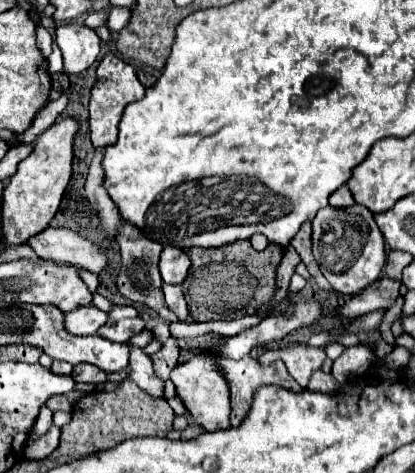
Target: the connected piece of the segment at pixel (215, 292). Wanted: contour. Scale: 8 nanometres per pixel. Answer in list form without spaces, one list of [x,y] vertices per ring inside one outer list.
[[[236,240],[232,244],[220,246],[220,248],[186,248],[184,250],[188,258],[192,260],[190,274],[186,282],[182,284],[188,312],[194,318],[194,322],[210,322],[210,320],[236,320],[246,314],[254,314],[264,302],[268,302],[274,296],[274,272],[282,258],[282,246],[268,244],[266,250],[256,252],[248,240]]]

